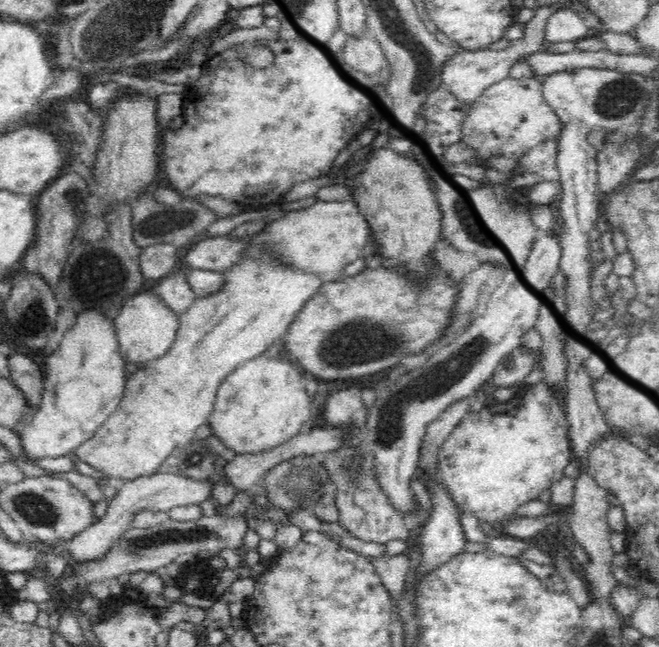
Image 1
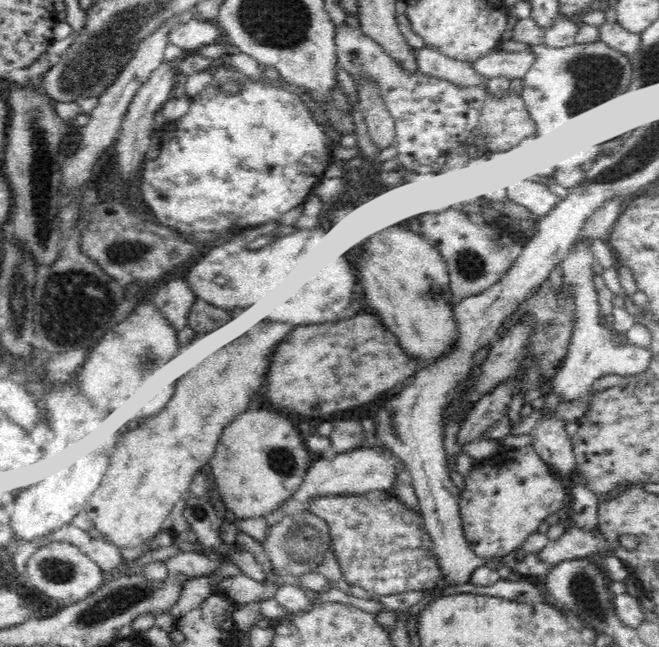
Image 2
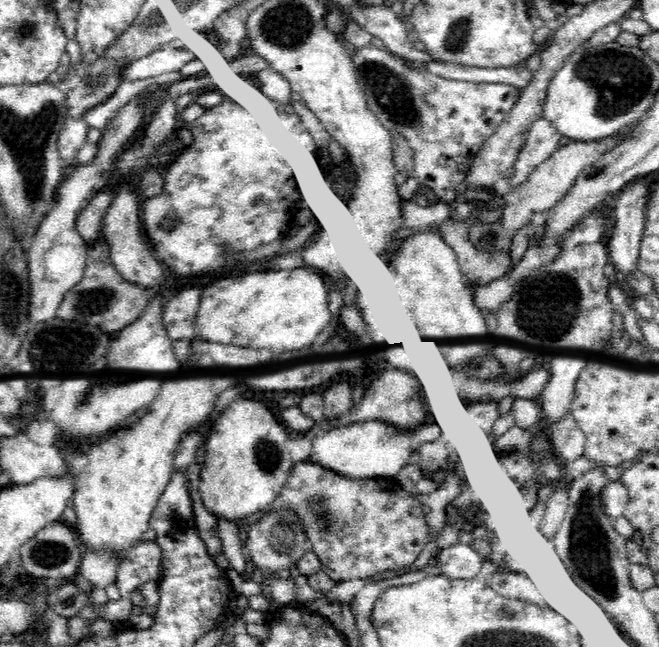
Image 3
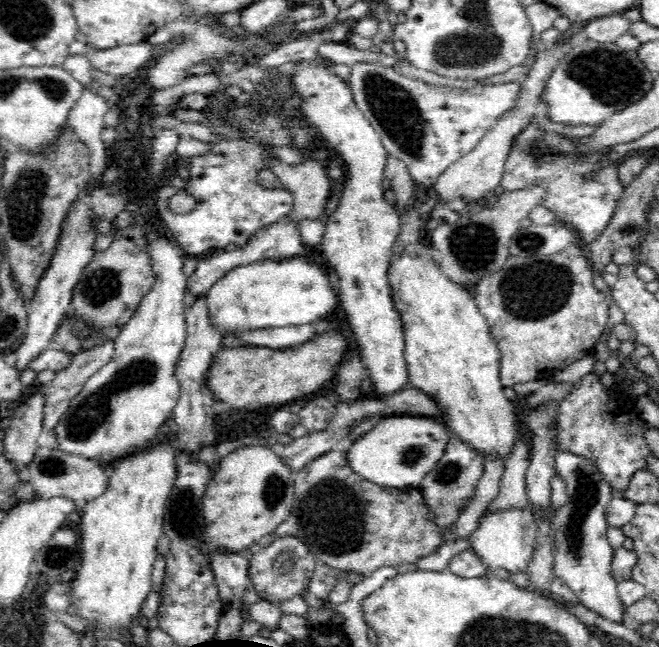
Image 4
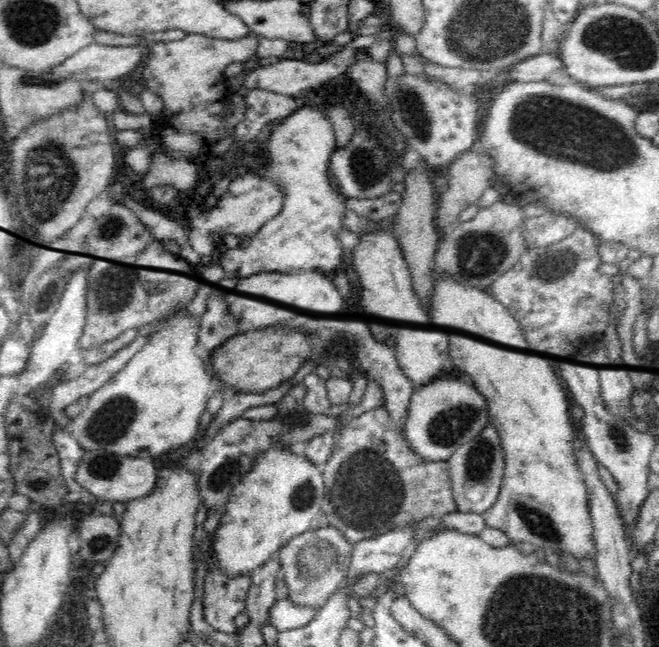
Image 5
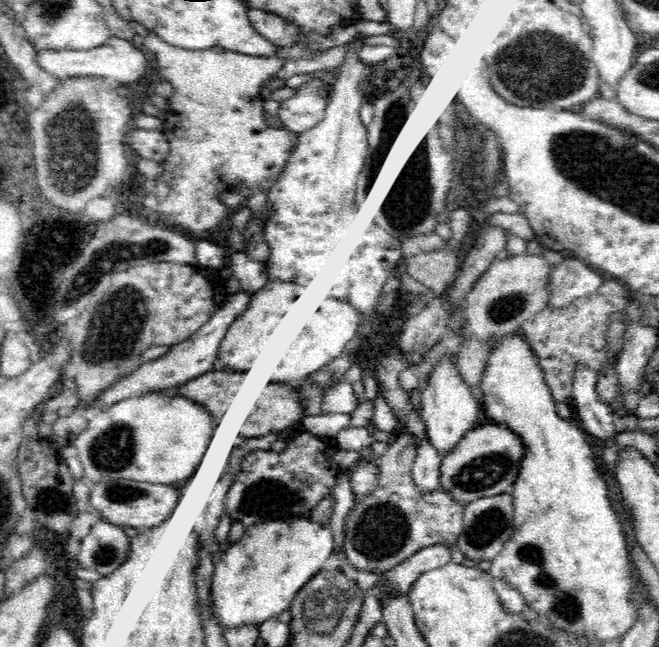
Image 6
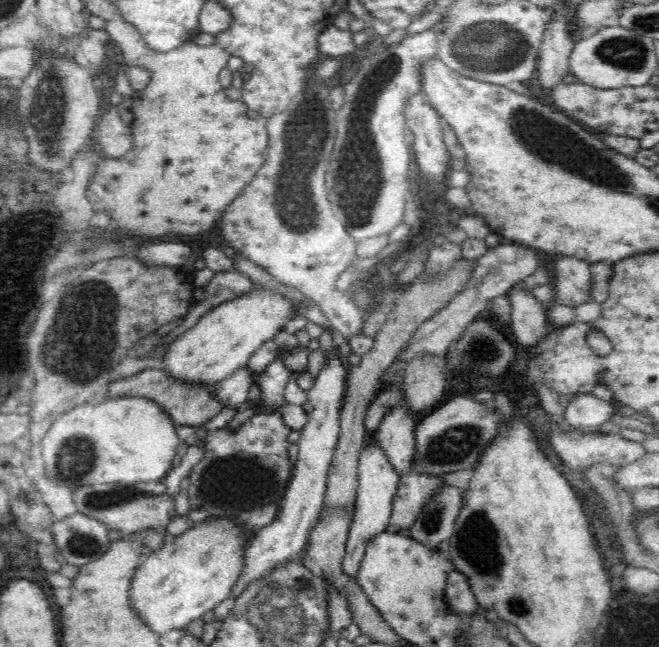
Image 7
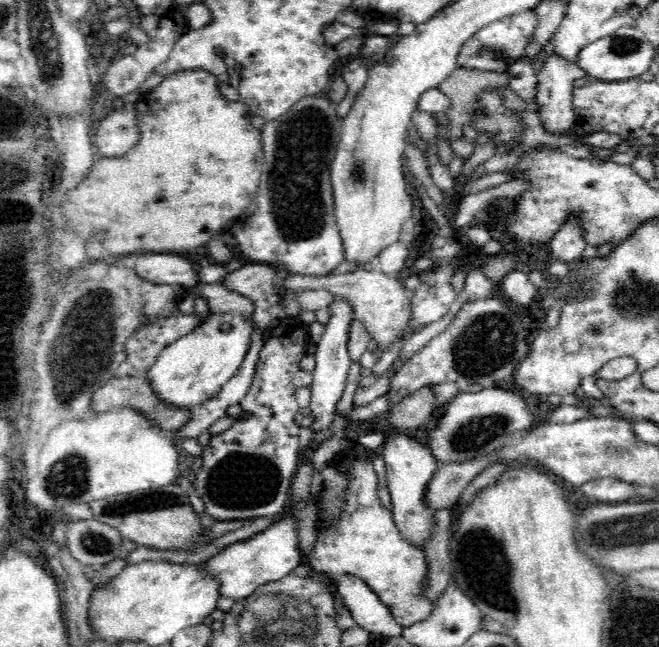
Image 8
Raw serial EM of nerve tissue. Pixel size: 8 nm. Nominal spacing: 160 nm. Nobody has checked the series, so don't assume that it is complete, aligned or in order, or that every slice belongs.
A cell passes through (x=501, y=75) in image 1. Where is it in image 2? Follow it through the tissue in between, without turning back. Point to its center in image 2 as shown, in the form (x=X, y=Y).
(x=431, y=62)

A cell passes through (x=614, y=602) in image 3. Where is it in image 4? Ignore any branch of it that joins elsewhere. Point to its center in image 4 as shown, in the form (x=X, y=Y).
(x=583, y=559)

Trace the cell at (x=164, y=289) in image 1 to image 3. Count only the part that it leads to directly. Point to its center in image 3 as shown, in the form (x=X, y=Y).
(x=182, y=311)

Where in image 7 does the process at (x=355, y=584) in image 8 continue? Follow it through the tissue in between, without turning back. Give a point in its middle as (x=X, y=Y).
(x=378, y=483)

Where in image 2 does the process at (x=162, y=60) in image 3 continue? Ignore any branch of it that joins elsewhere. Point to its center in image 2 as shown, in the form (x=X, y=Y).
(x=190, y=37)

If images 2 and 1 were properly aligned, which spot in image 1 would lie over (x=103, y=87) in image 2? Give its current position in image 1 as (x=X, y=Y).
(x=136, y=49)

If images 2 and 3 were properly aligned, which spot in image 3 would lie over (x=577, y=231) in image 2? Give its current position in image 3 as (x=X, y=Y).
(x=579, y=222)

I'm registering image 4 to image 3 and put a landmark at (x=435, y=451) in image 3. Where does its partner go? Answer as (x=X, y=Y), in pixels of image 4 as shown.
(x=446, y=454)

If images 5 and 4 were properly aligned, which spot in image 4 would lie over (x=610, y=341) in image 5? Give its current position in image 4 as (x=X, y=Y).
(x=588, y=361)

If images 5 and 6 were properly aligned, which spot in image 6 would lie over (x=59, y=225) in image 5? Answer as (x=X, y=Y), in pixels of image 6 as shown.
(x=75, y=226)

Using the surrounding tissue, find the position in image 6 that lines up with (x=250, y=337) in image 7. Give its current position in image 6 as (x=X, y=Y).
(x=300, y=355)

